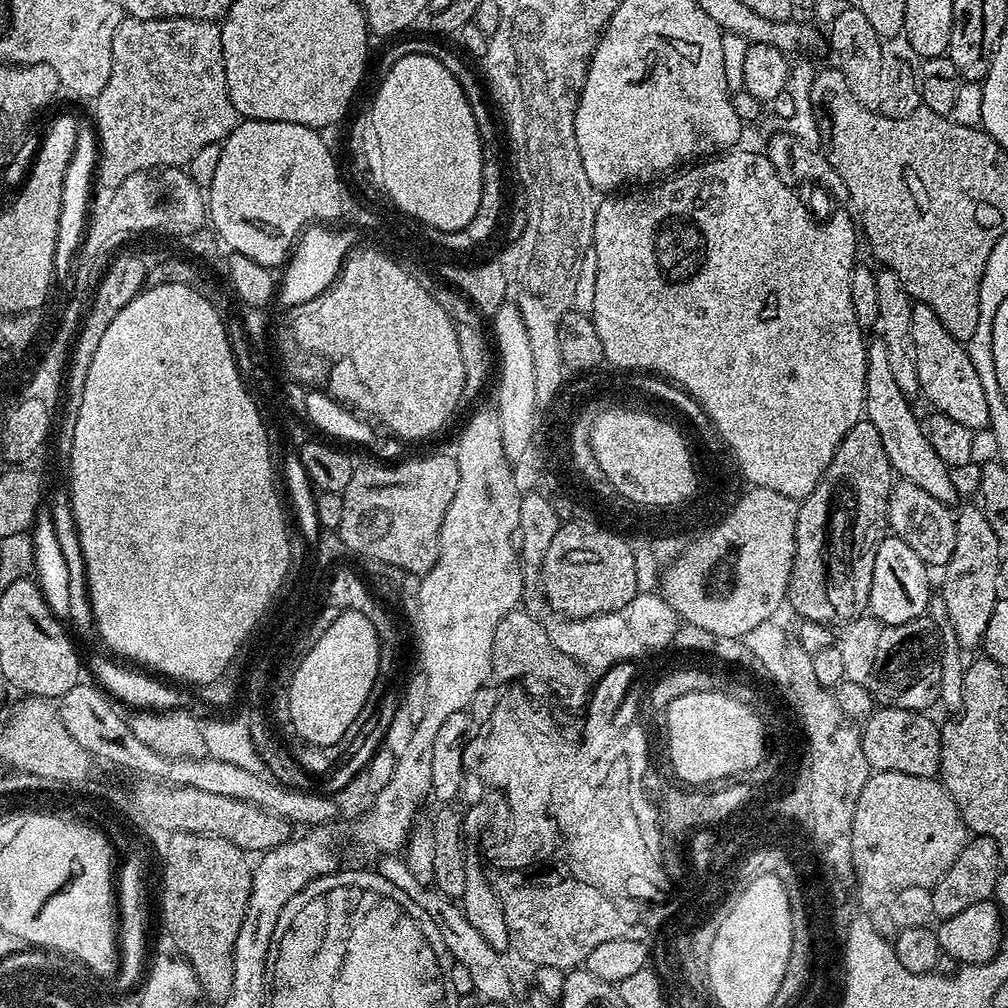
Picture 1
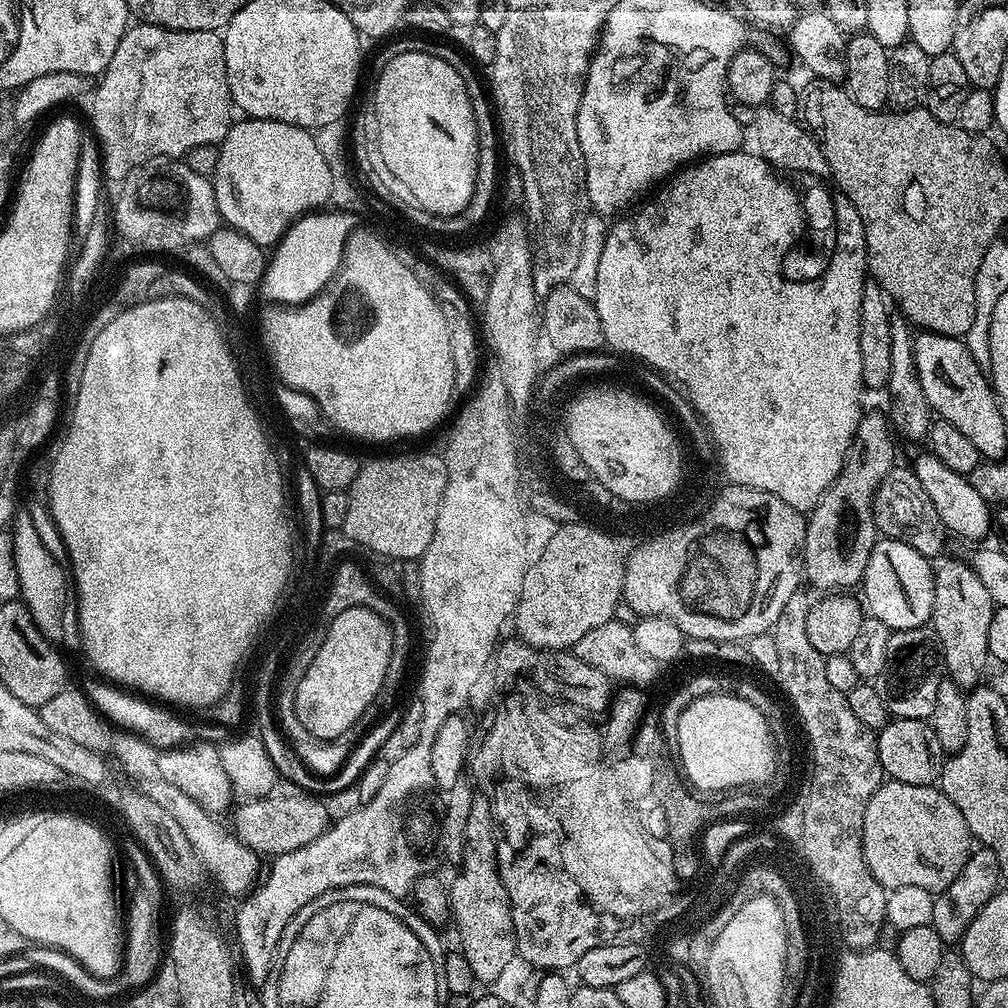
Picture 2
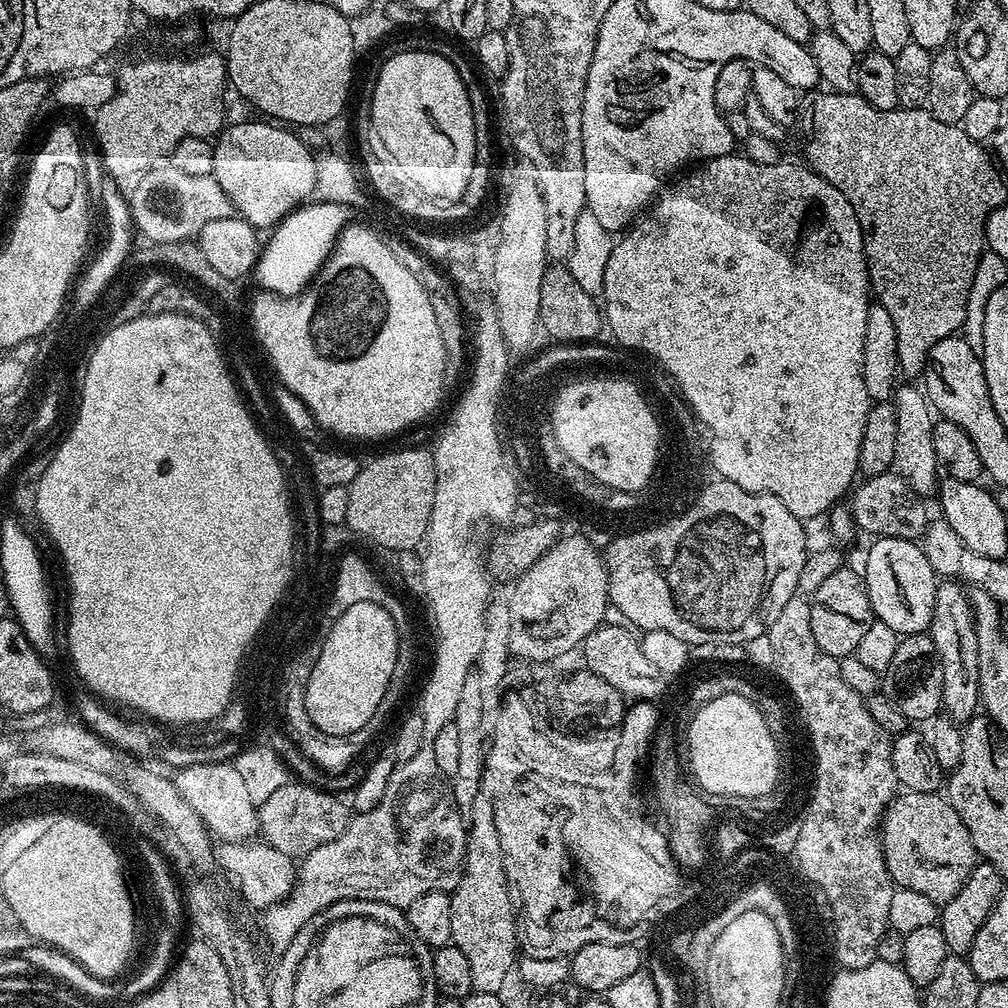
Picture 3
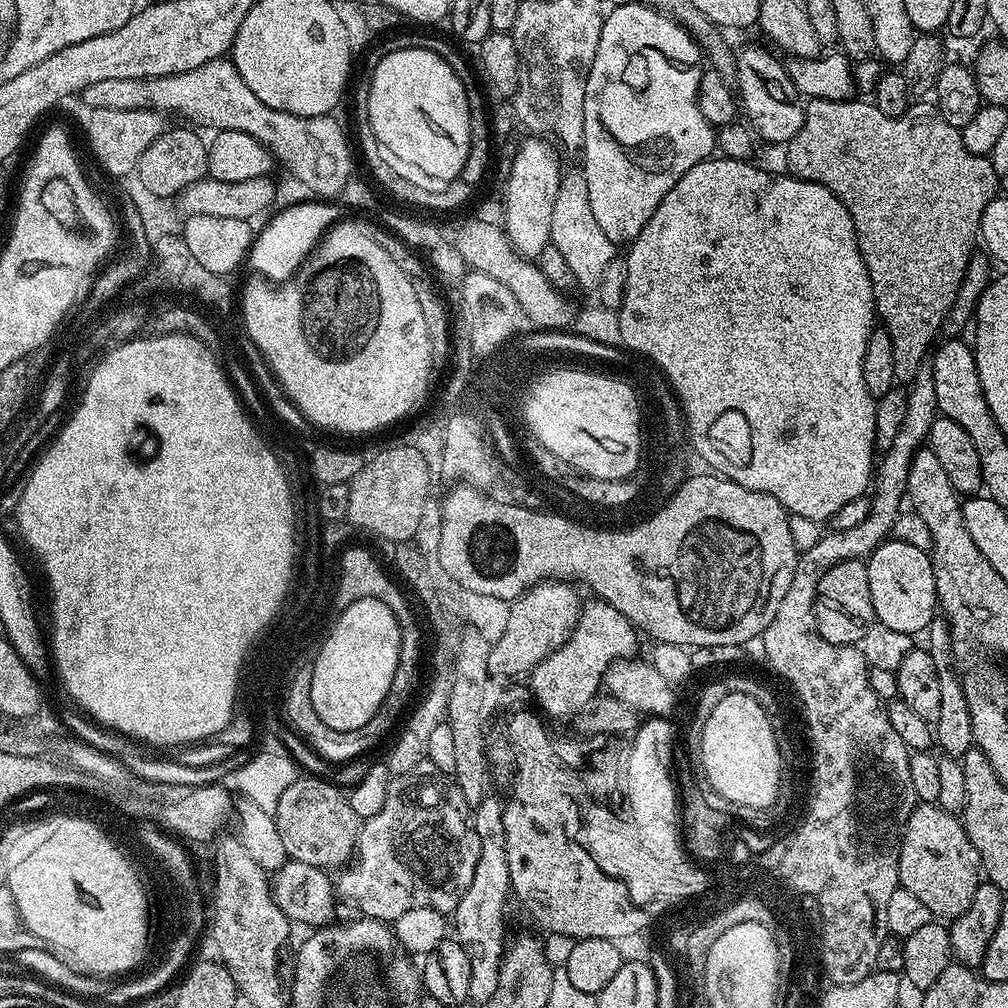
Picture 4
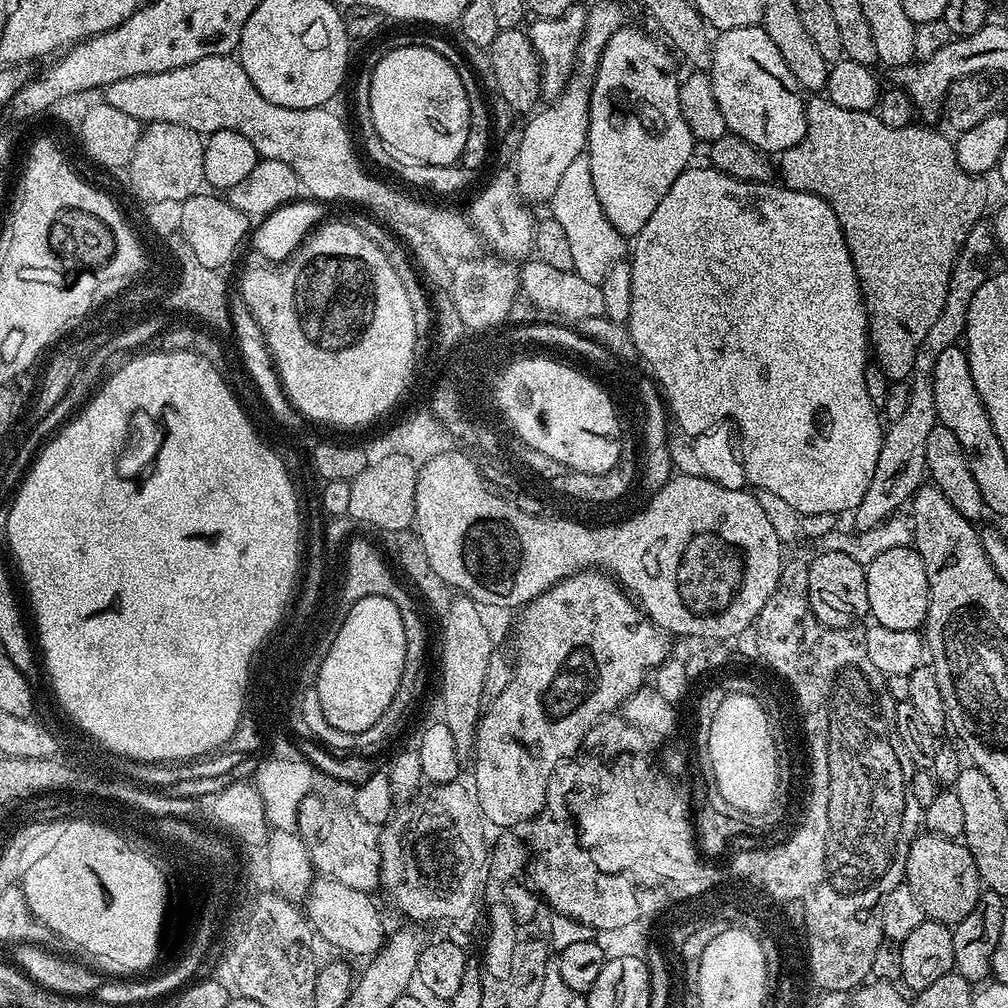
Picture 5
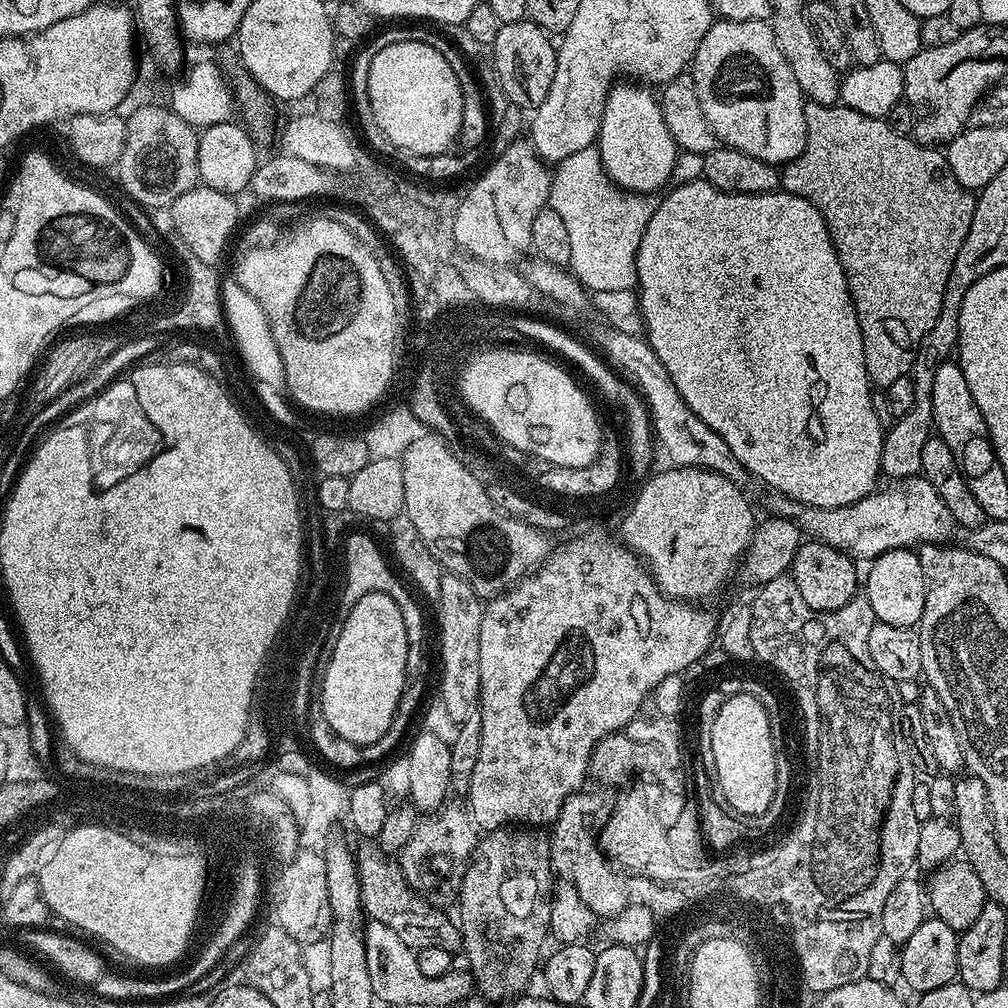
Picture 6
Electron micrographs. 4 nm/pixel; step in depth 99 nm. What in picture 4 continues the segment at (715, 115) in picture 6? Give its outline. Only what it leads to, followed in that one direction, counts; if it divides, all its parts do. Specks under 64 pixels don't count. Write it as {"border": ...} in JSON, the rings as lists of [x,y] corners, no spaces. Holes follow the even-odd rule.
{"border":[[[744,48],[738,52],[734,84],[738,89],[739,107],[743,115],[744,112],[748,115],[747,123],[755,129],[759,139],[784,146],[794,138],[794,134],[798,134],[798,130],[802,130],[805,101],[788,77],[785,61],[772,52],[764,48]]]}

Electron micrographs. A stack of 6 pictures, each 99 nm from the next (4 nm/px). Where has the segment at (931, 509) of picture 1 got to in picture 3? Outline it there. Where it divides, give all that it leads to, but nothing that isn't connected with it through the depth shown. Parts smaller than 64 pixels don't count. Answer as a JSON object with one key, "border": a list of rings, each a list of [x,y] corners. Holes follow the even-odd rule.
{"border":[[[889,470],[882,475],[867,477],[861,482],[863,483],[860,486],[858,484],[853,489],[848,500],[848,509],[852,516],[853,525],[857,527],[859,531],[862,529],[870,533],[870,536],[876,538],[888,536],[911,541],[915,541],[923,536],[930,523],[930,516],[928,516],[928,510],[926,508],[927,501],[912,492],[900,473]]]}

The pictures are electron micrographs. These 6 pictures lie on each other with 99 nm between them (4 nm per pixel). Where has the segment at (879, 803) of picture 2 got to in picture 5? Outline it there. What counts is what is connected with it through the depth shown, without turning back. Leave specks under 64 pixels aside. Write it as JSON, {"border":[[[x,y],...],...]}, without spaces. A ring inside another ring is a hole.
{"border":[[[929,831],[917,835],[910,846],[904,880],[907,888],[914,890],[914,898],[918,898],[925,917],[949,926],[962,922],[974,910],[982,891],[978,866],[968,847],[959,839]]]}

